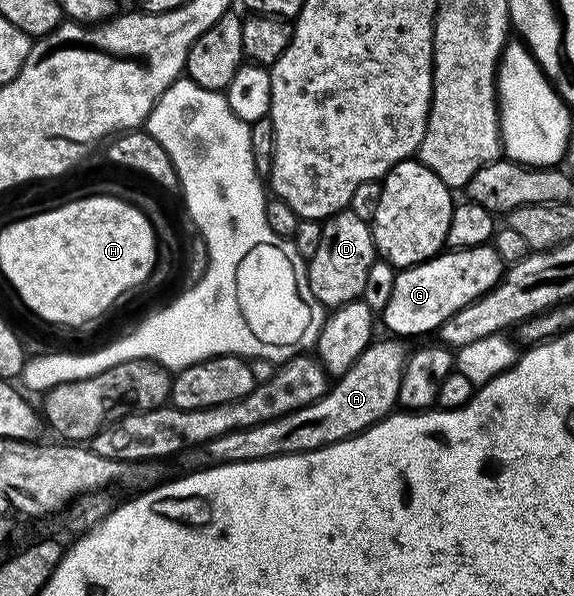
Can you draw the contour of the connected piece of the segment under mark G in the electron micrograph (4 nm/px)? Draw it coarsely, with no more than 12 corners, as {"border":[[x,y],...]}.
{"border":[[492,244],[400,270],[383,312],[398,338],[432,334],[503,276]]}

